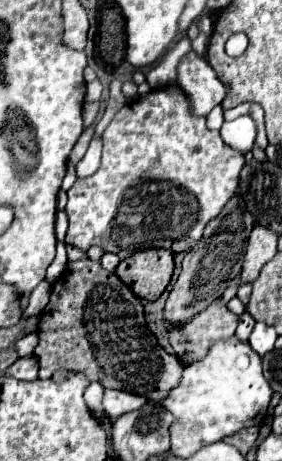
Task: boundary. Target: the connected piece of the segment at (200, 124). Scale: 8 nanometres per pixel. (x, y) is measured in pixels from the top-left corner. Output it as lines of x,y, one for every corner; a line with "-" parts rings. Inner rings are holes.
176,84
152,90
142,100
128,102
106,126
102,142
104,150
100,168
88,178
78,178
68,190
68,204
64,208
70,220
66,244
80,250
88,250
96,244
120,258
128,258
146,248
166,248
174,254
190,250
202,236
206,222
218,216
236,192
244,166
244,156
226,146
218,130
208,130
204,116
190,114
190,100

